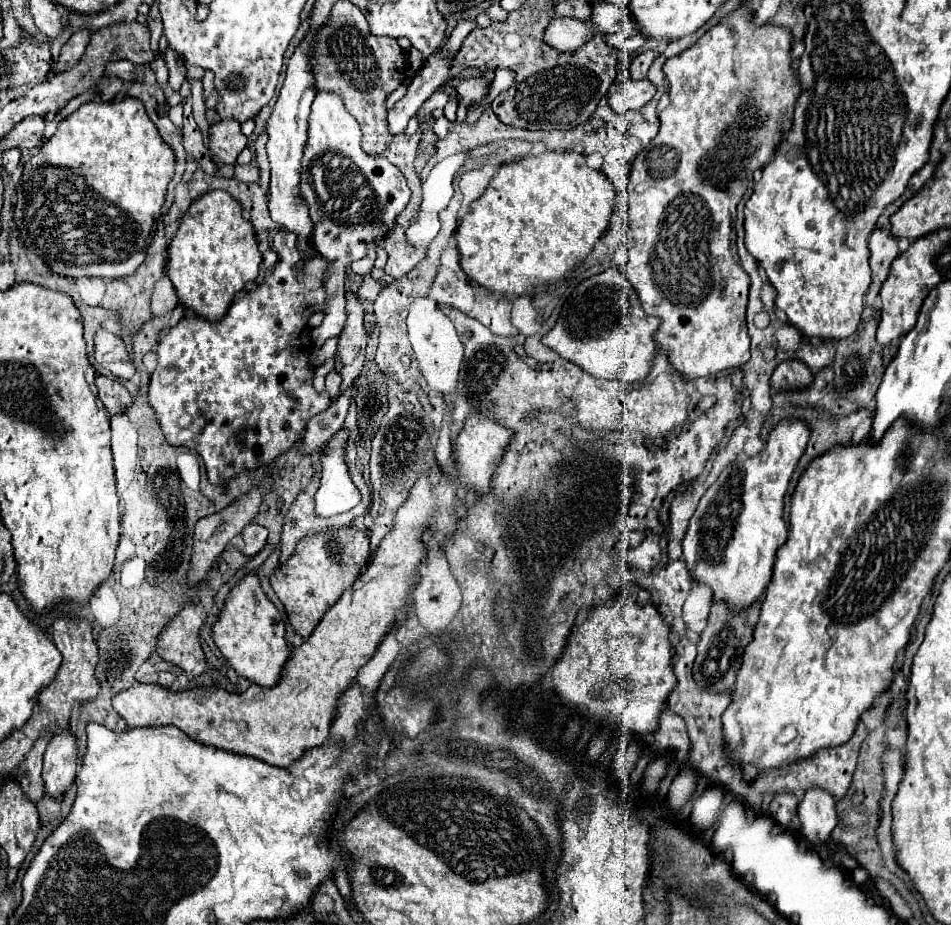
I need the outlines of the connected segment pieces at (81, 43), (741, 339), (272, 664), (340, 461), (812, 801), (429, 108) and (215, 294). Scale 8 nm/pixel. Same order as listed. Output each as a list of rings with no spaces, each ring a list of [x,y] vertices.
[[[91,30],[73,32],[69,42],[61,50],[61,56],[57,60],[57,72],[69,70],[69,68],[73,68],[79,62],[79,58],[83,56],[83,52],[85,52],[85,48],[89,44],[89,38],[91,38]]]
[[[737,8],[731,16],[725,16],[717,26],[707,30],[691,48],[685,52],[669,58],[663,66],[663,72],[669,80],[669,98],[671,106],[659,114],[661,128],[659,134],[651,140],[649,150],[637,154],[633,164],[633,176],[631,184],[627,186],[627,198],[629,198],[629,228],[625,236],[625,246],[629,250],[629,260],[625,274],[635,288],[641,306],[645,308],[645,314],[657,316],[661,320],[661,326],[655,332],[655,344],[667,354],[669,364],[681,374],[685,382],[693,382],[703,376],[717,374],[721,370],[739,368],[749,360],[749,336],[745,326],[745,308],[747,308],[747,292],[749,292],[749,276],[739,266],[737,246],[735,246],[735,208],[741,200],[741,196],[747,192],[749,182],[749,170],[763,168],[769,158],[773,158],[775,144],[779,140],[779,128],[787,126],[791,122],[793,104],[799,96],[799,82],[795,80],[795,72],[789,64],[789,50],[791,50],[791,32],[783,26],[755,26],[753,16],[745,12],[745,8]]]
[[[245,576],[229,594],[225,608],[219,614],[219,620],[213,626],[213,638],[221,654],[229,660],[235,672],[253,684],[271,688],[281,680],[281,672],[289,660],[289,646],[285,640],[285,624],[279,610],[265,596],[259,576]]]
[[[343,426],[319,452],[321,480],[315,494],[315,512],[323,518],[349,512],[361,502],[361,494],[353,484],[345,462],[347,438],[349,430]]]
[[[821,788],[805,792],[797,814],[801,820],[801,834],[811,844],[825,844],[831,838],[833,828],[837,826],[835,800]]]
[[[435,92],[435,94],[421,106],[417,118],[423,120],[425,116],[431,116],[431,112],[433,112],[435,108],[443,108],[445,104],[447,104],[447,94],[445,94],[445,92]]]
[[[223,190],[205,192],[203,196],[193,200],[189,210],[181,218],[179,230],[175,232],[167,250],[169,250],[167,276],[171,278],[171,282],[179,294],[179,302],[185,304],[187,308],[195,310],[199,316],[209,318],[209,320],[219,320],[227,312],[233,296],[249,280],[255,280],[259,276],[259,264],[263,260],[261,252],[257,250],[255,230],[253,230],[251,222],[243,218],[241,204],[237,200],[233,200],[233,196],[225,194]]]

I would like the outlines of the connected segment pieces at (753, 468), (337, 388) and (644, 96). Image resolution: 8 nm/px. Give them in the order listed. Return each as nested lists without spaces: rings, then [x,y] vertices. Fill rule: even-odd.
[[[797,420],[781,422],[775,430],[771,430],[763,452],[743,462],[733,462],[725,468],[717,482],[703,494],[695,514],[689,520],[689,528],[683,540],[683,556],[687,562],[687,570],[695,582],[705,584],[713,590],[713,602],[723,602],[729,616],[749,610],[749,606],[753,606],[753,602],[763,596],[763,590],[771,580],[775,552],[787,540],[789,534],[787,522],[783,518],[785,494],[789,490],[793,470],[807,446],[807,440],[809,430],[805,428],[805,424]]]
[[[333,369],[325,377],[325,386],[327,386],[327,392],[331,396],[331,400],[335,402],[339,396],[341,396],[341,374],[337,370]]]
[[[627,78],[609,94],[607,102],[617,112],[629,112],[643,108],[653,96],[655,96],[655,86],[647,78],[643,80]]]

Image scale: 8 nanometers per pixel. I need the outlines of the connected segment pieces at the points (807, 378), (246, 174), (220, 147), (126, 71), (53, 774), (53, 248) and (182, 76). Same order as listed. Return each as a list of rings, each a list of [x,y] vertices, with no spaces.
[[[787,360],[779,364],[771,376],[771,386],[777,392],[801,390],[801,388],[811,386],[811,382],[813,382],[811,370],[799,360]]]
[[[233,164],[235,178],[241,182],[257,182],[259,180],[259,168],[251,164]]]
[[[221,120],[209,130],[211,146],[209,152],[215,162],[233,164],[239,152],[247,146],[247,136],[241,132],[241,124],[237,120]]]
[[[115,60],[105,66],[105,76],[117,76],[121,80],[135,80],[133,64],[129,60]]]
[[[71,732],[57,734],[49,740],[43,756],[45,794],[59,800],[71,788],[77,774],[77,744]]]
[[[121,98],[121,100],[111,100],[111,102],[85,102],[81,104],[71,116],[59,122],[57,132],[41,146],[41,150],[23,166],[23,178],[17,186],[17,196],[15,196],[15,206],[13,206],[13,220],[19,230],[19,238],[27,250],[37,254],[51,272],[69,276],[69,278],[79,278],[79,276],[99,276],[99,278],[123,278],[133,274],[145,260],[147,256],[147,244],[151,238],[151,230],[155,226],[155,220],[161,216],[161,206],[165,202],[167,194],[167,184],[173,178],[173,168],[175,168],[175,156],[173,150],[157,136],[157,126],[149,120],[145,106],[137,98]]]
[[[170,47],[164,54],[164,60],[169,69],[169,84],[173,90],[179,92],[181,85],[186,80],[186,67],[182,58]]]

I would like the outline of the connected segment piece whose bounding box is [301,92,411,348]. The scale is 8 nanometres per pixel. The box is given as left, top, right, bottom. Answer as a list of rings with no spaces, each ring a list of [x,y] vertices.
[[[319,92],[311,106],[309,116],[309,140],[303,150],[303,172],[301,172],[301,196],[309,206],[309,216],[315,224],[313,232],[313,248],[319,256],[327,262],[327,272],[323,280],[323,290],[327,294],[323,304],[323,324],[319,328],[311,330],[311,342],[313,348],[321,348],[329,338],[337,336],[345,322],[345,268],[353,264],[355,260],[363,258],[369,250],[369,246],[375,246],[377,240],[385,238],[387,232],[393,230],[393,224],[397,216],[405,210],[411,190],[407,186],[405,176],[397,166],[393,166],[389,160],[377,160],[375,156],[367,156],[361,150],[361,132],[357,120],[345,110],[341,98],[331,92]]]

